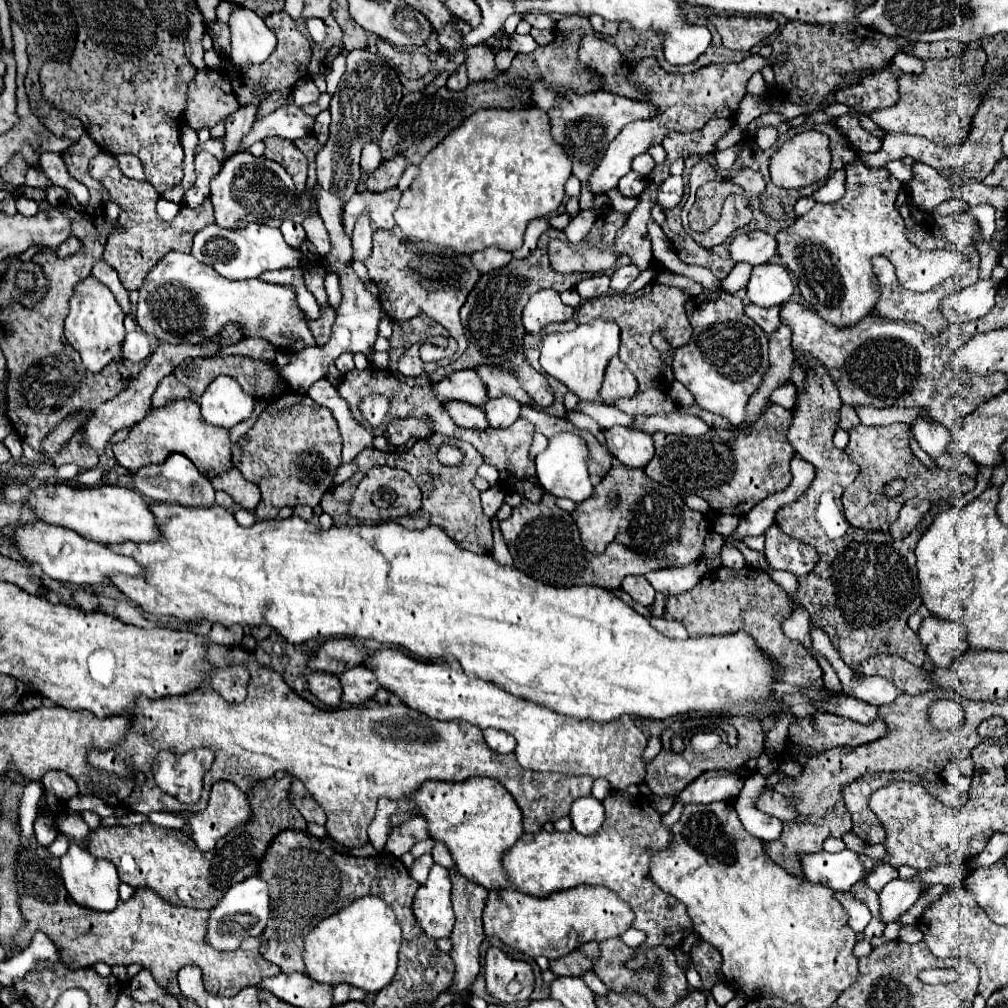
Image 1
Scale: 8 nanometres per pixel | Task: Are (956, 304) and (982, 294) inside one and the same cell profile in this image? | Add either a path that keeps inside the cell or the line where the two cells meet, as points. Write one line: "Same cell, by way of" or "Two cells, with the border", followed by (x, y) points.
Same cell, by way of (969, 303)

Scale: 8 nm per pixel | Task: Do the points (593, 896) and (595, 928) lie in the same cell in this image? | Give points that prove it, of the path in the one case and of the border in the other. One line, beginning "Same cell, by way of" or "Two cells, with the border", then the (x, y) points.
Same cell, by way of (595, 912)

